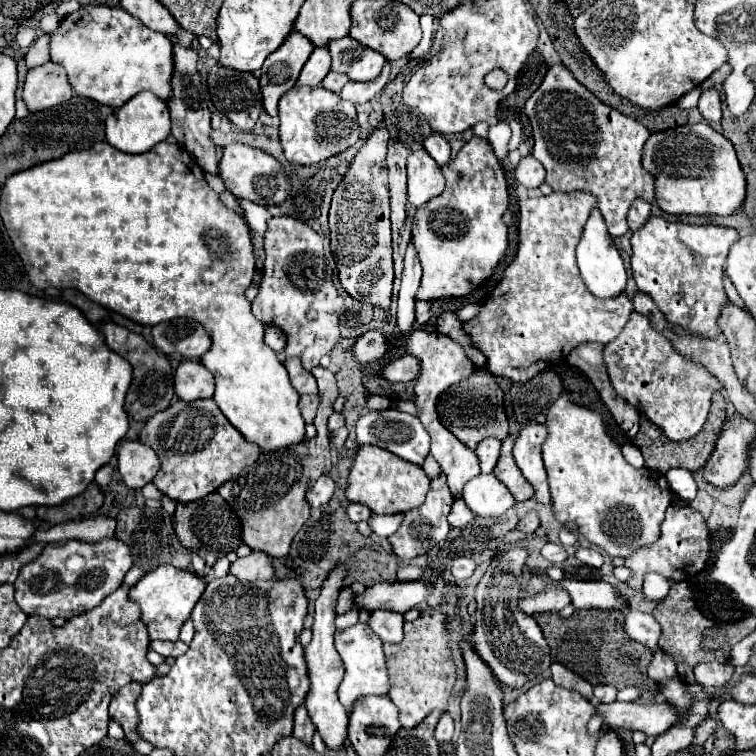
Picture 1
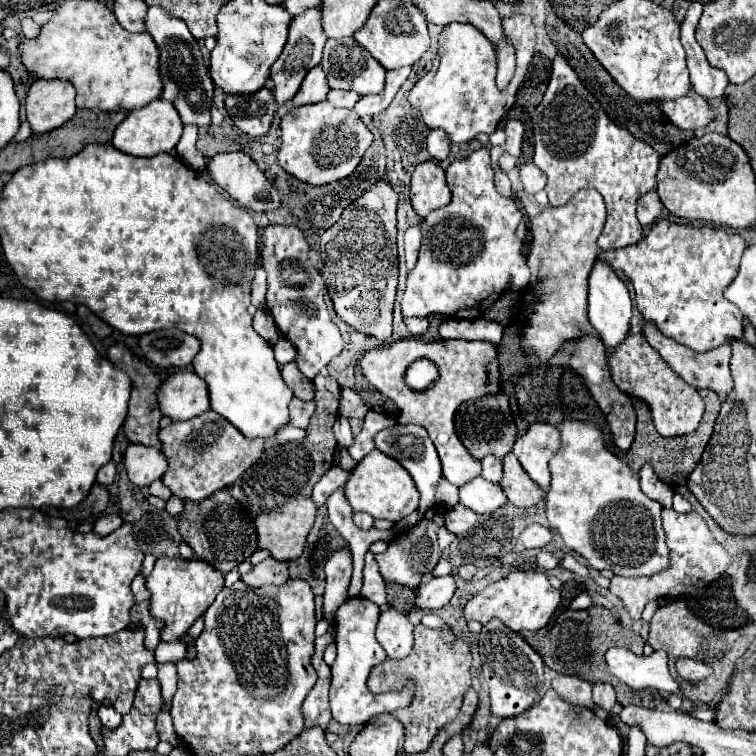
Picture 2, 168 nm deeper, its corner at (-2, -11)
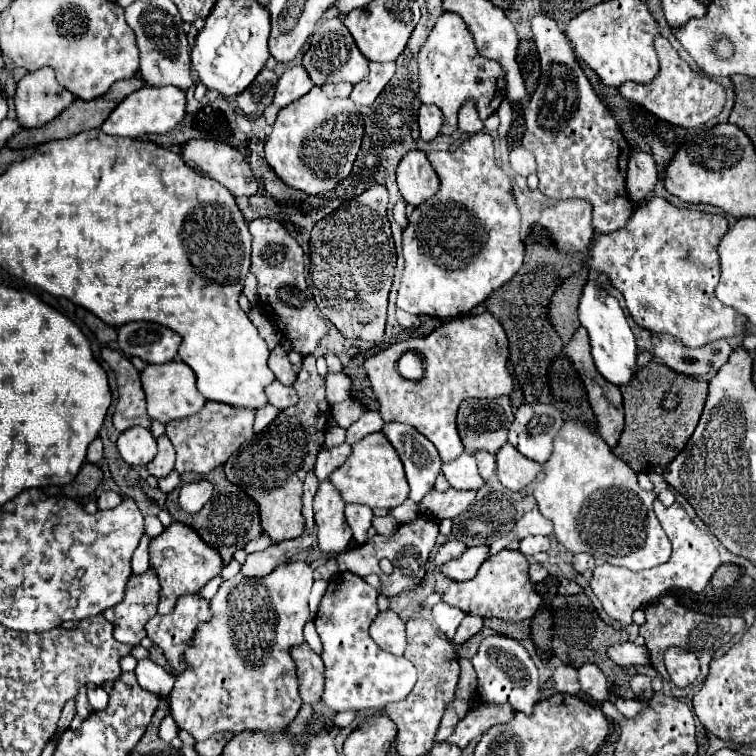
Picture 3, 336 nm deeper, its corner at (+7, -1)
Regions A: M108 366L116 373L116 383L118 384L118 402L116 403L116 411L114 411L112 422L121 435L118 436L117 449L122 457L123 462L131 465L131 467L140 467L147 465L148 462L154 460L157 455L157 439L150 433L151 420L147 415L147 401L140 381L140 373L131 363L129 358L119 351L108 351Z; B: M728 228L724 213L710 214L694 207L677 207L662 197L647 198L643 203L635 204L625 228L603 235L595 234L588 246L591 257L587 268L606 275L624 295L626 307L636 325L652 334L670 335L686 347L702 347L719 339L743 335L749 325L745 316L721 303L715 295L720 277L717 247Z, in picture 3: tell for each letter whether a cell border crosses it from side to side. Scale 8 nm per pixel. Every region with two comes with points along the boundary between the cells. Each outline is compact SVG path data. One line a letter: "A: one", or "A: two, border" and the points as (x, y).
A: two, border (149, 428), (140, 425), (131, 426), (121, 433)
B: one

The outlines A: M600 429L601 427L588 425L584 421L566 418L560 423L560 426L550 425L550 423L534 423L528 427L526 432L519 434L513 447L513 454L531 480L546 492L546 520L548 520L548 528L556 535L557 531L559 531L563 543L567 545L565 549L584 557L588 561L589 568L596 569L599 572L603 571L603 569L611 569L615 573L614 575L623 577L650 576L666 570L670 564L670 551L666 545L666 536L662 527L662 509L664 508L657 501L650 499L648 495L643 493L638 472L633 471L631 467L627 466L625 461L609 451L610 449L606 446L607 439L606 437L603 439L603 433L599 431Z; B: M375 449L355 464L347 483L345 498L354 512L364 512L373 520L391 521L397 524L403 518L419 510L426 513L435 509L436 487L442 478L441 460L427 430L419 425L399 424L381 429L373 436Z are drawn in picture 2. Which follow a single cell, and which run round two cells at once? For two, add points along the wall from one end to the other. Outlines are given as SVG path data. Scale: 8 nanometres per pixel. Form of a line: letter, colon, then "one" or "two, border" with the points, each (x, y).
A: two, border (558, 426), (559, 445), (547, 464), (550, 477), (547, 492)
B: two, border (375, 449), (394, 458), (408, 472), (419, 494), (418, 509)

